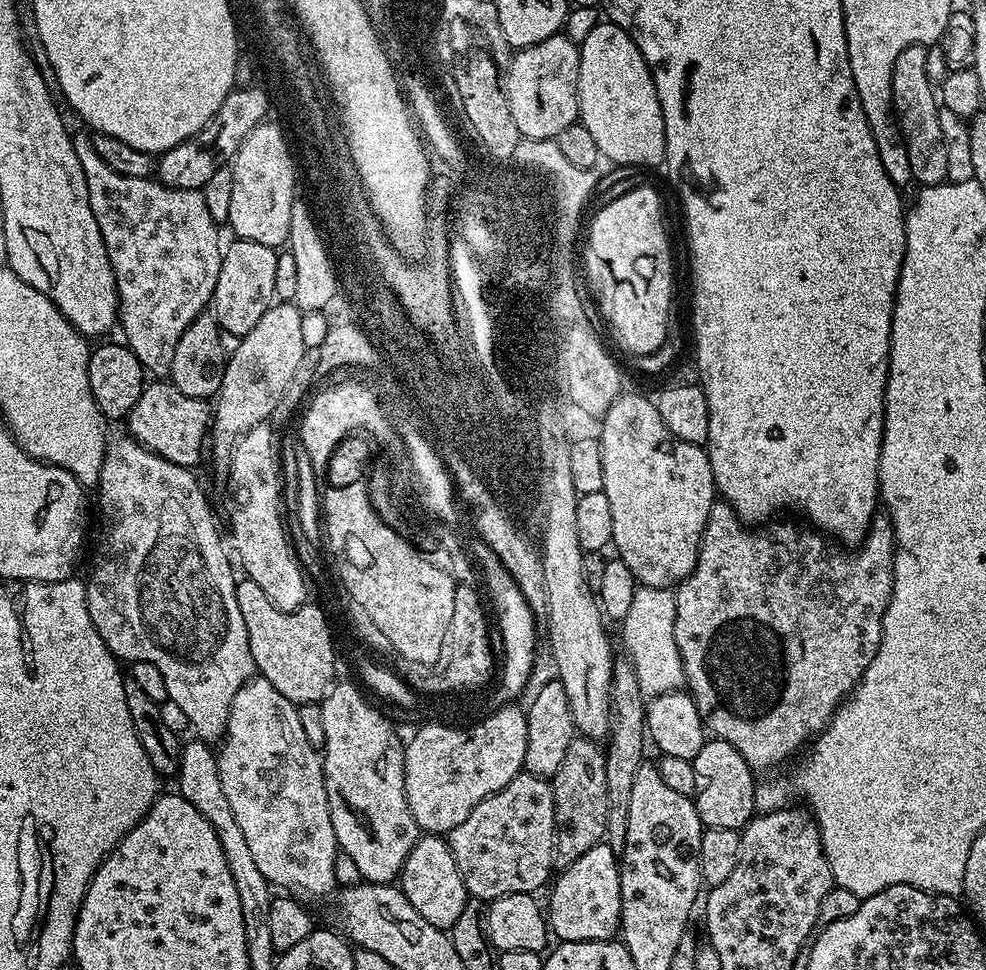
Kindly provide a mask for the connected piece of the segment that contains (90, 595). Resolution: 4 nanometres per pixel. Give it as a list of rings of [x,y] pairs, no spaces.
[[[127,434],[121,436],[121,440],[113,439],[105,448],[100,471],[100,533],[96,536],[96,549],[92,552],[92,569],[89,570],[88,576],[86,575],[86,602],[90,610],[90,622],[94,622],[94,630],[98,630],[102,642],[106,642],[117,661],[150,662],[150,666],[158,666],[158,671],[162,673],[162,682],[166,682],[168,699],[178,702],[178,707],[186,713],[191,731],[203,741],[216,742],[228,729],[228,715],[234,702],[234,694],[238,694],[244,681],[253,679],[256,672],[256,663],[250,654],[250,642],[246,638],[246,622],[242,622],[242,610],[238,610],[238,576],[232,573],[233,561],[230,559],[229,549],[226,544],[224,549],[224,544],[220,541],[216,516],[208,506],[208,498],[203,488],[196,481],[197,473],[154,454]]]

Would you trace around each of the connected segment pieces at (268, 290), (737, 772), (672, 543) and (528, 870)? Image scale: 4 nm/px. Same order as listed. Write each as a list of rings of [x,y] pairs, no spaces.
[[[233,239],[233,244],[223,249],[218,270],[218,286],[214,286],[211,311],[220,323],[221,333],[233,338],[244,336],[254,326],[258,318],[266,314],[276,300],[274,294],[274,266],[278,255],[277,249],[267,248],[258,242]]]
[[[715,738],[705,739],[702,750],[692,760],[696,771],[698,787],[694,803],[700,823],[705,828],[721,828],[722,830],[740,830],[752,819],[756,812],[756,789],[754,769],[730,746],[730,742]]]
[[[622,394],[616,401],[606,410],[606,414],[598,424],[598,439],[600,441],[600,450],[602,452],[602,482],[604,483],[603,492],[606,498],[610,498],[610,515],[614,521],[614,534],[612,535],[611,547],[616,548],[615,555],[622,561],[626,562],[626,566],[630,566],[630,570],[634,574],[634,578],[645,588],[671,588],[675,589],[688,575],[690,570],[694,570],[696,559],[698,558],[698,550],[700,549],[700,539],[702,538],[702,530],[706,526],[706,518],[710,514],[710,506],[717,499],[718,493],[716,483],[714,482],[714,474],[712,467],[708,461],[708,453],[701,445],[691,444],[690,442],[682,442],[670,434],[670,430],[666,430],[666,426],[662,422],[662,418],[658,418],[658,410],[655,403],[651,399],[648,400],[644,396],[628,396]]]
[[[521,770],[514,778],[510,778],[510,782],[506,782],[506,786],[502,786],[502,790],[478,802],[478,806],[470,810],[466,819],[458,822],[458,826],[447,833],[446,839],[469,897],[487,902],[511,892],[539,893],[539,888],[544,883],[545,887],[553,875],[552,864],[556,850],[556,819],[551,783],[543,776]]]

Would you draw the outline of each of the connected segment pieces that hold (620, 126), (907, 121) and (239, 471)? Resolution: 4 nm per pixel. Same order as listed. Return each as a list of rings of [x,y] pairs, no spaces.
[[[598,22],[578,47],[578,120],[598,142],[601,157],[632,168],[663,165],[666,134],[662,106],[650,70],[630,34],[611,22]]]
[[[923,44],[908,46],[898,54],[891,71],[893,115],[900,127],[900,135],[905,138],[912,179],[921,187],[943,183],[949,177],[950,168],[948,144],[940,118],[940,102],[934,85],[926,76],[927,53],[928,48]]]
[[[271,423],[254,426],[234,446],[226,487],[232,491],[232,544],[235,559],[244,567],[243,575],[258,582],[266,598],[278,610],[293,612],[309,599],[305,569],[284,527],[284,487],[280,481],[280,445]]]

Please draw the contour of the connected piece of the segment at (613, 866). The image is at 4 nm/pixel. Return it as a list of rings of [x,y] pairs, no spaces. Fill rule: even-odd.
[[[601,842],[590,846],[590,850],[586,850],[586,854],[573,860],[563,871],[564,873],[560,877],[557,875],[551,881],[552,893],[548,896],[548,904],[546,900],[546,919],[551,935],[560,942],[613,939],[620,930],[620,861],[618,855],[608,843]]]

